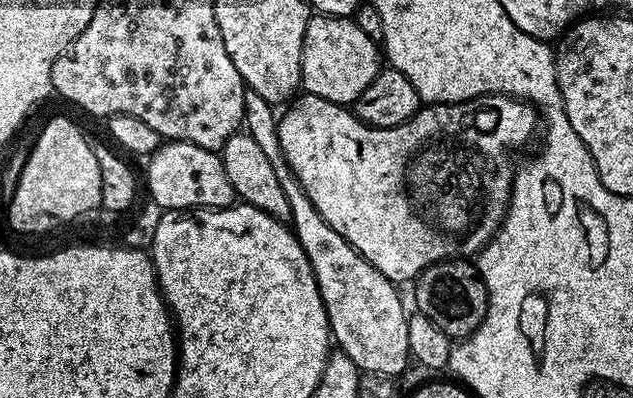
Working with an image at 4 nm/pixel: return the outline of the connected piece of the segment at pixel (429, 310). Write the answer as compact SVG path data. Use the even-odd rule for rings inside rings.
M467 259L438 261L421 271L413 282L415 306L452 339L462 339L477 331L487 314L487 288L478 268Z

